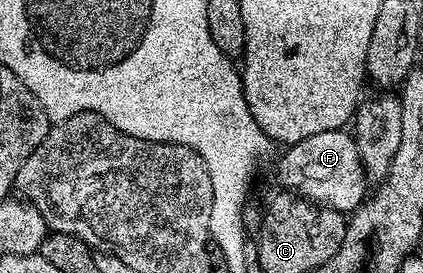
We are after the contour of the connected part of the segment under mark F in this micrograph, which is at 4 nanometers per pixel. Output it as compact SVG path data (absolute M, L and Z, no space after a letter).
M341 128L330 132L318 132L318 136L306 136L306 140L291 143L288 150L280 158L280 182L285 191L295 192L313 204L323 204L325 207L341 212L351 212L359 208L365 201L364 186L366 179L364 169L358 156L355 137L347 129Z

